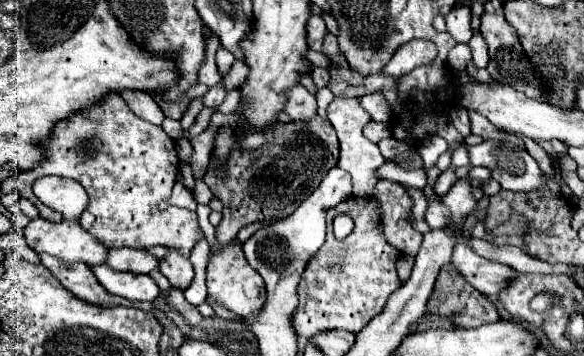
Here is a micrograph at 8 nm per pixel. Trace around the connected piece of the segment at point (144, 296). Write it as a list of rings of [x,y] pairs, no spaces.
[[[107,264],[91,266],[93,274],[97,276],[99,284],[117,296],[123,296],[127,300],[147,300],[153,302],[159,296],[159,286],[151,276],[145,274],[133,274],[133,272],[117,272],[111,270]]]

